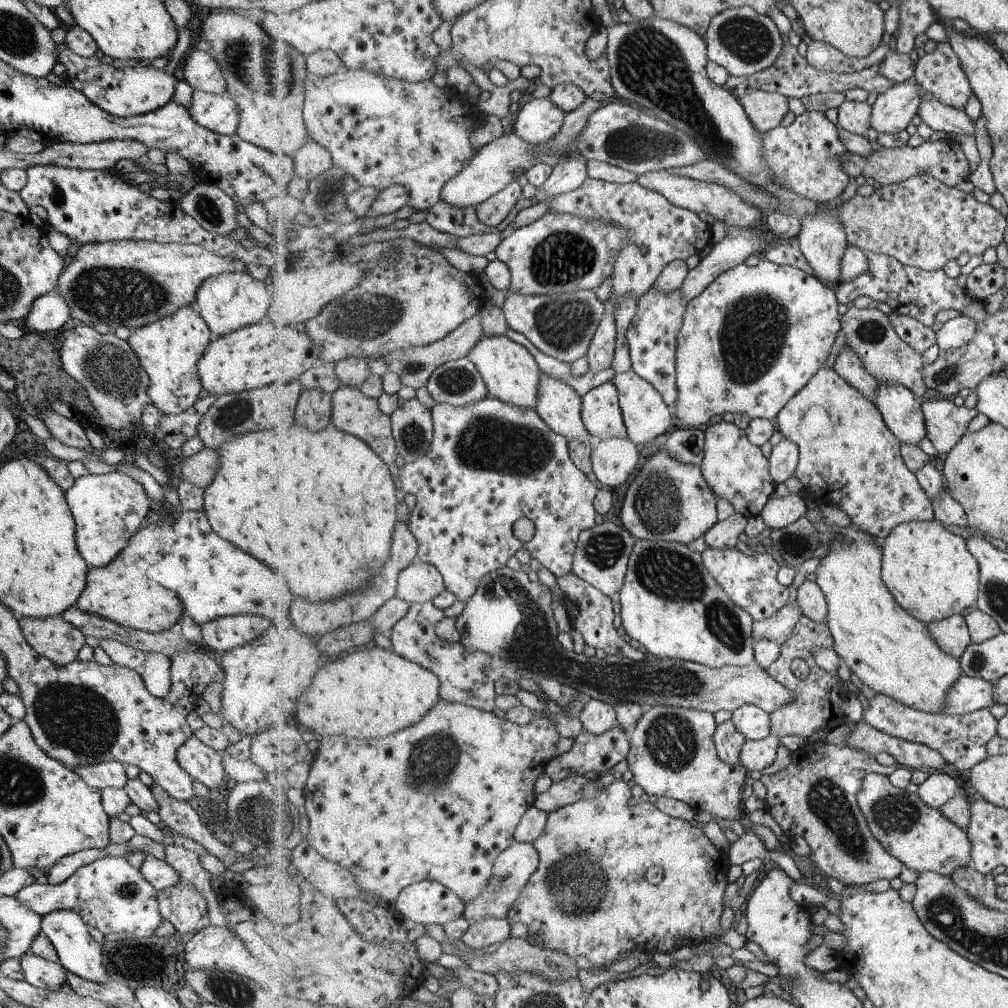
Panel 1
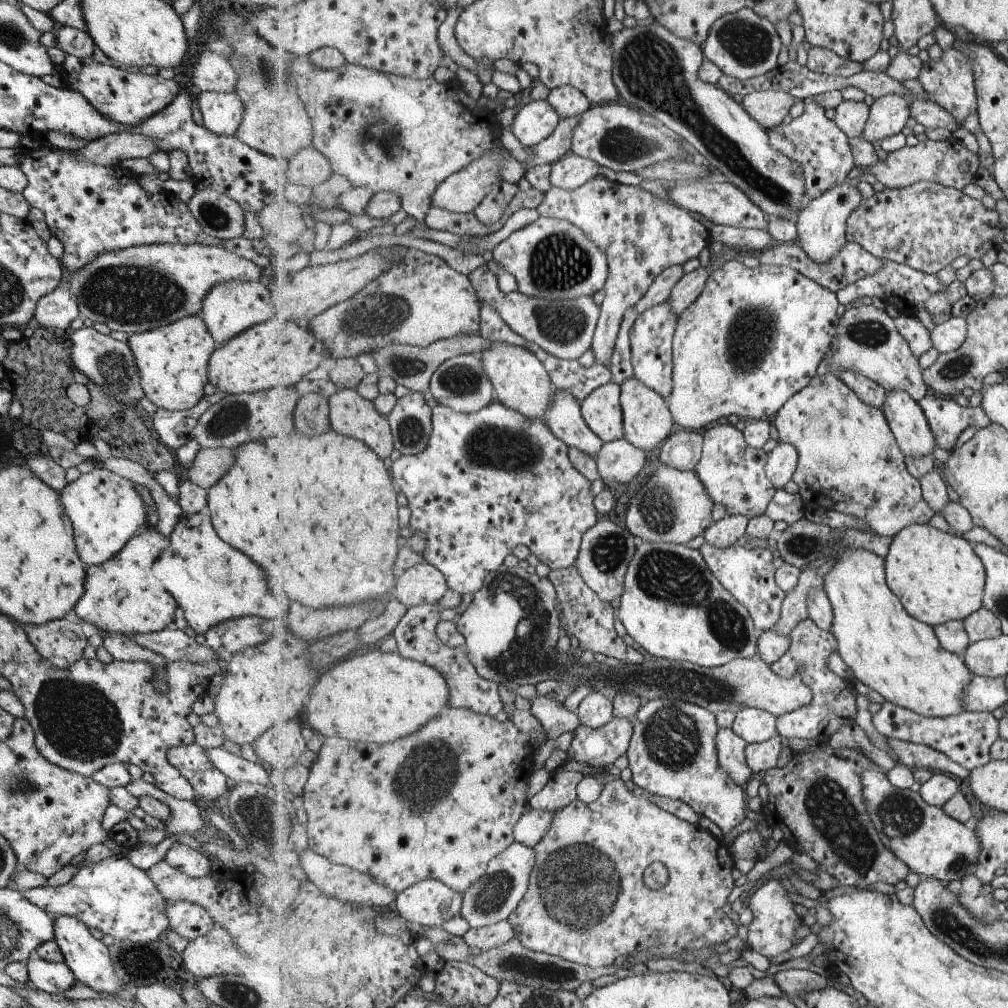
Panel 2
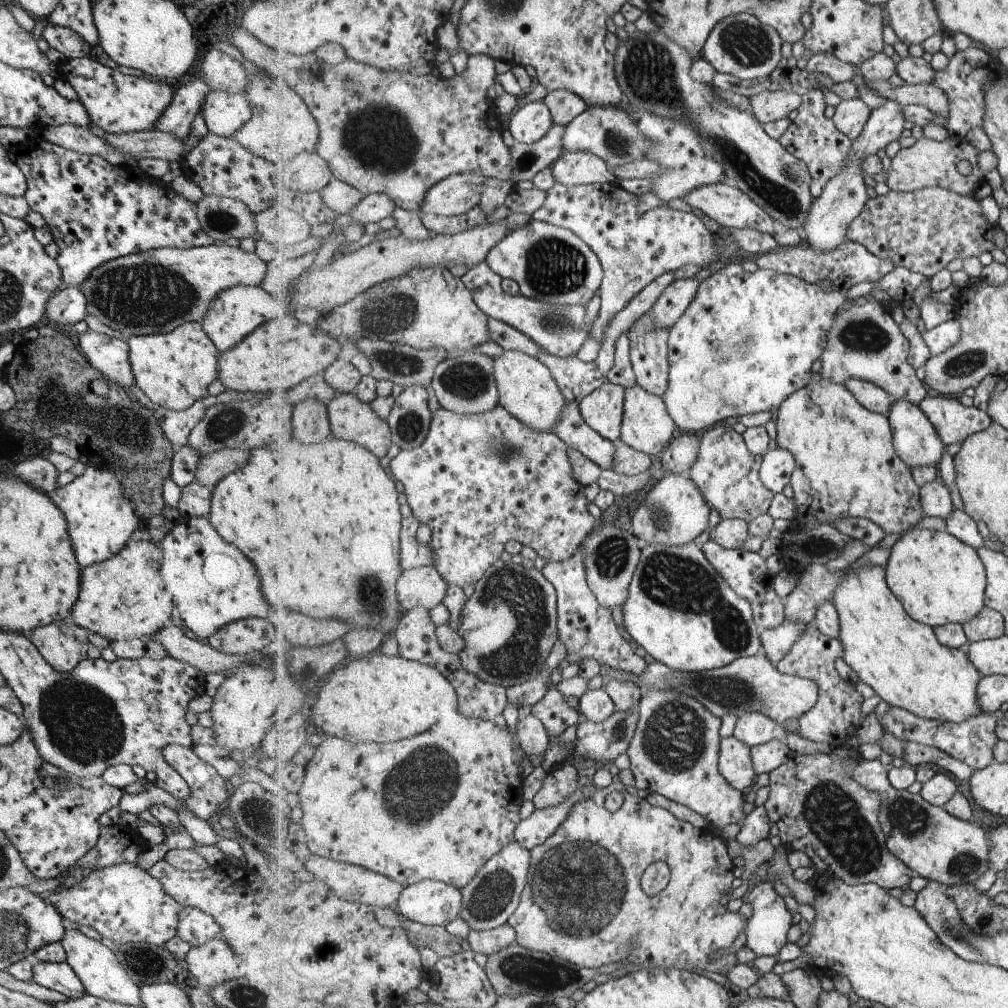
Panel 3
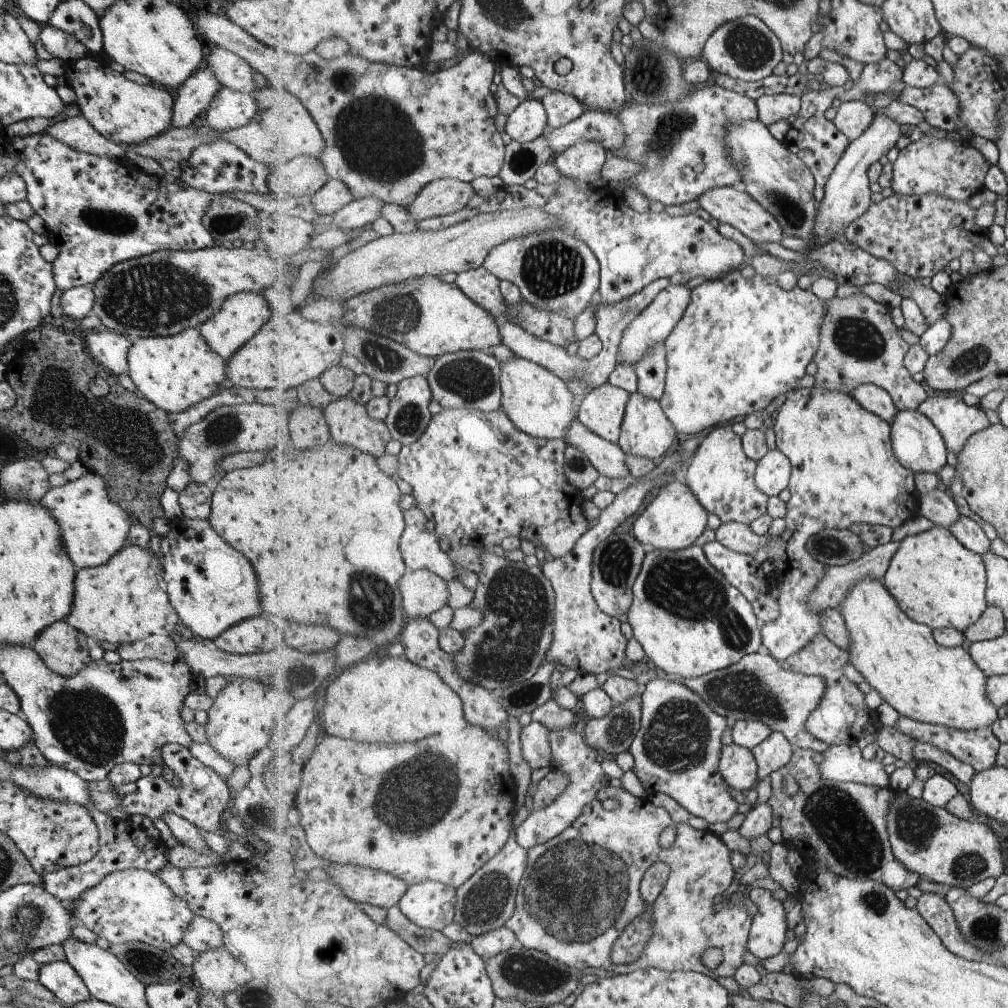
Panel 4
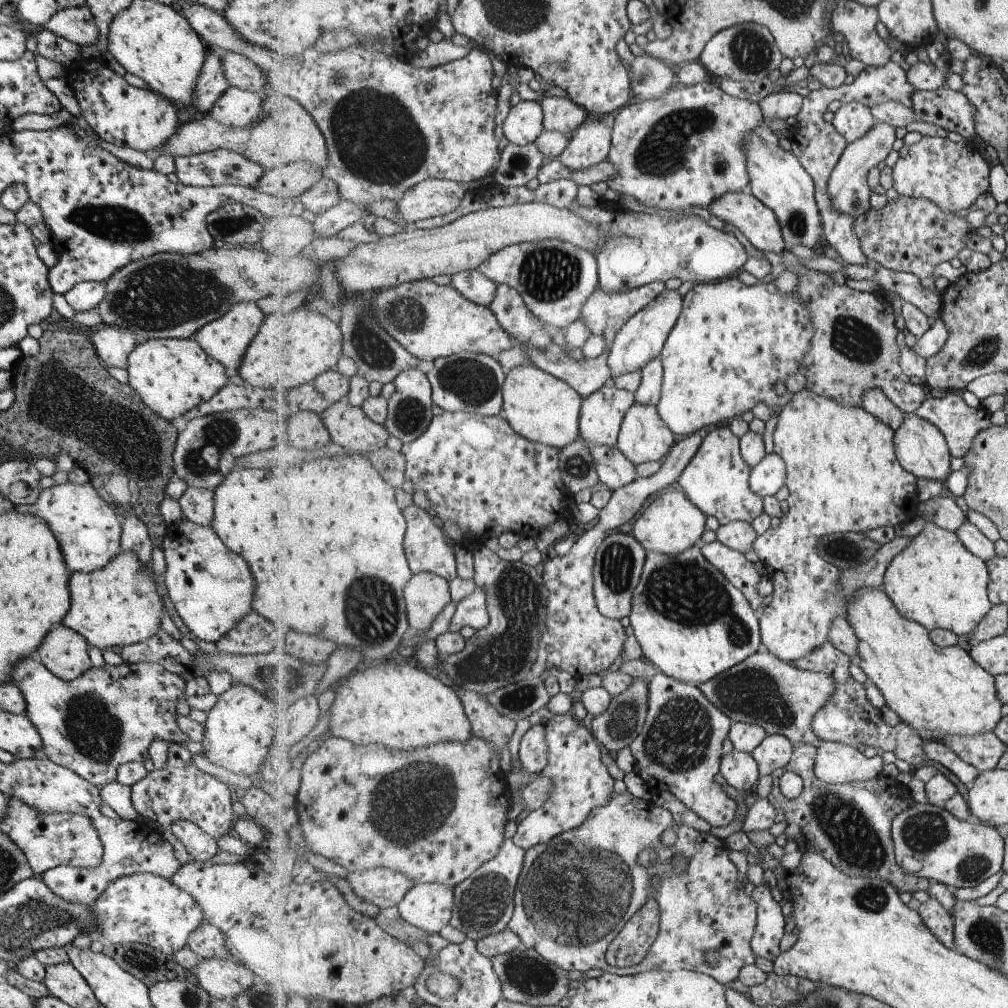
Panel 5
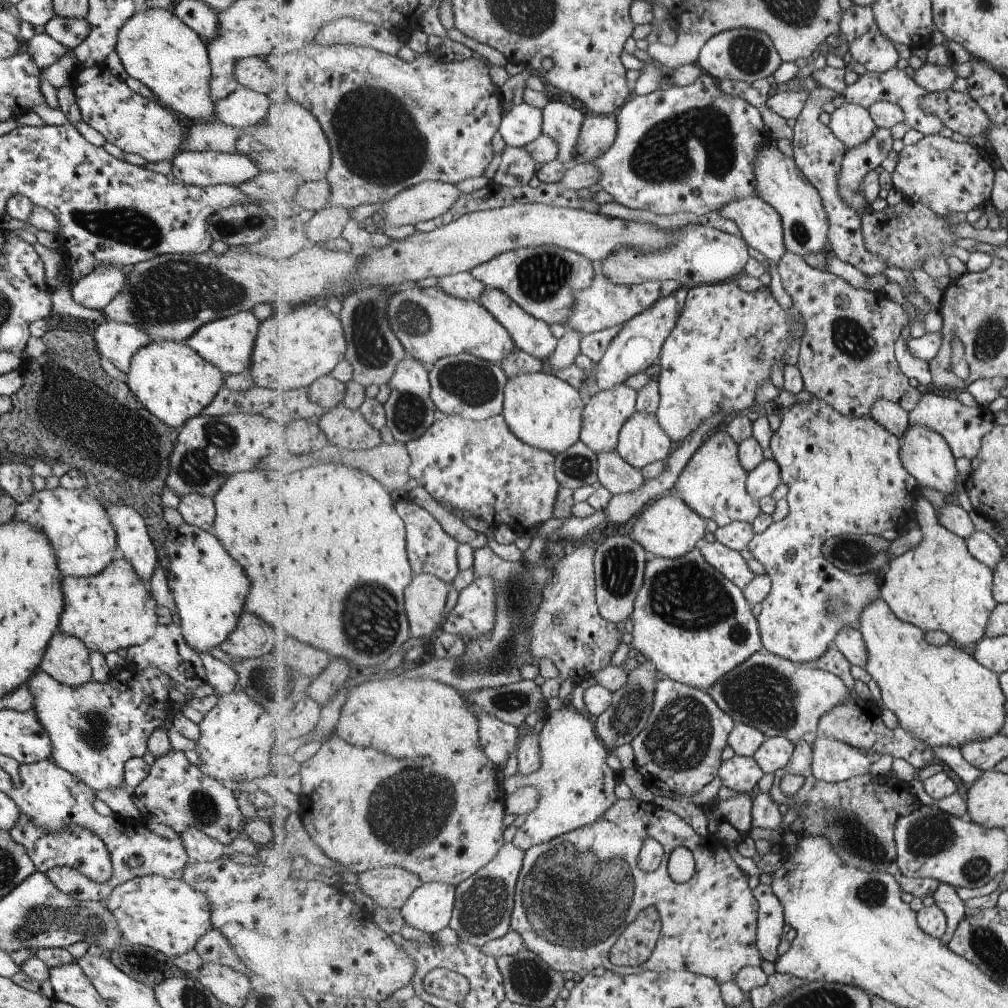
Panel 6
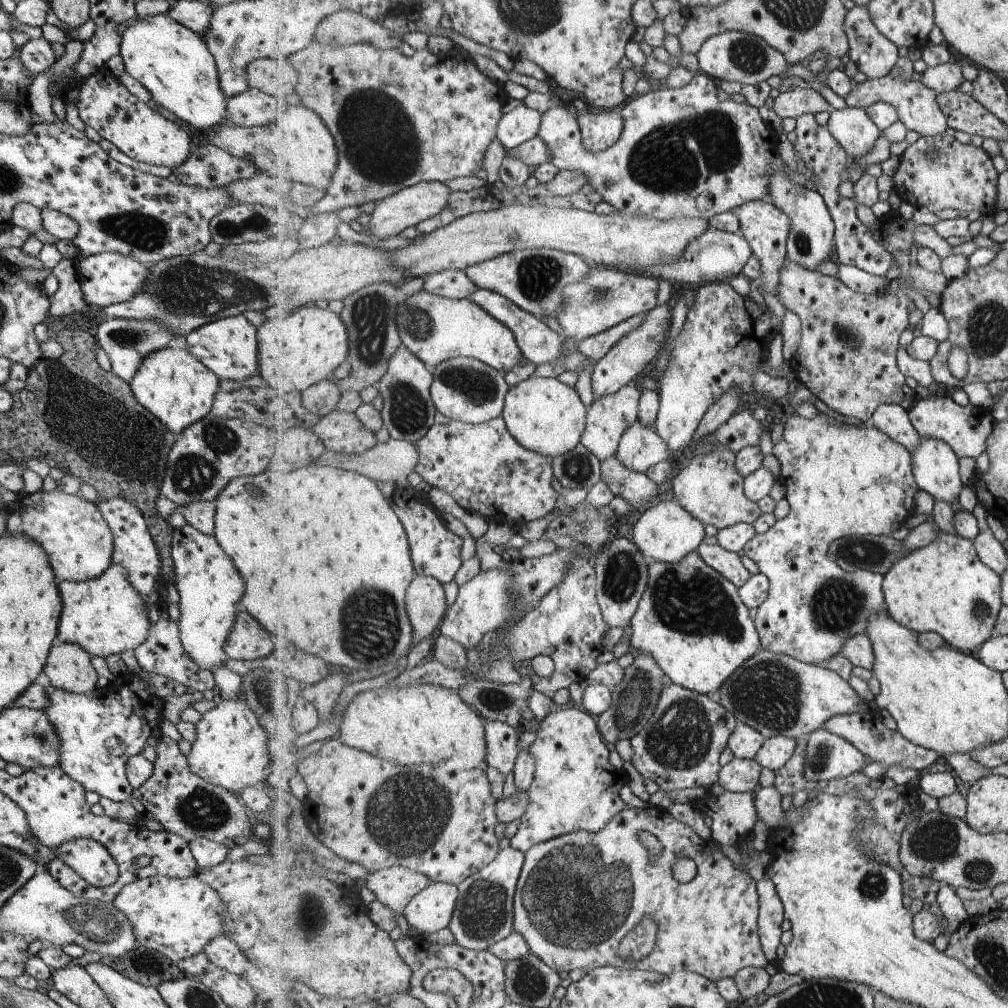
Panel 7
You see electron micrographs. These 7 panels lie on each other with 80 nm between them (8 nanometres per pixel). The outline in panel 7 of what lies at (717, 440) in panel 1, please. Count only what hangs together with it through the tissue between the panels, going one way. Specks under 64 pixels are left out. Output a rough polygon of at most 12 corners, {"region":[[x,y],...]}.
{"region":[[715,449],[682,465],[674,498],[705,526],[755,525],[736,454]]}

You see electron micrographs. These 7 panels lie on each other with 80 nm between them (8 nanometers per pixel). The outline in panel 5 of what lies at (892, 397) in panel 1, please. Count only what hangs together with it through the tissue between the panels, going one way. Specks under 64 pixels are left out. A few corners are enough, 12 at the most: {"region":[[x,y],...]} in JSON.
{"region":[[909,414],[895,432],[903,468],[946,482],[952,454],[935,424]]}

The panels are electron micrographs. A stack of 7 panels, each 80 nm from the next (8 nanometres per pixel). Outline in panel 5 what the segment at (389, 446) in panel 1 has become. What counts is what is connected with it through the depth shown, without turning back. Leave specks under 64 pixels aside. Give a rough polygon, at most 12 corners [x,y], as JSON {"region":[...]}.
{"region":[[347,398],[321,415],[333,442],[349,452],[377,452],[391,433]]}

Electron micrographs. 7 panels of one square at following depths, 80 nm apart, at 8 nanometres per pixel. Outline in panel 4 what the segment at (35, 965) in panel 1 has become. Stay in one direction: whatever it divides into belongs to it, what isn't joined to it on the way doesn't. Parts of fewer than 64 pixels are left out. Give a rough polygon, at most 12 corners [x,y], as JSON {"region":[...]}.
{"region":[[66,960],[40,965],[37,981],[66,1007],[91,998]]}

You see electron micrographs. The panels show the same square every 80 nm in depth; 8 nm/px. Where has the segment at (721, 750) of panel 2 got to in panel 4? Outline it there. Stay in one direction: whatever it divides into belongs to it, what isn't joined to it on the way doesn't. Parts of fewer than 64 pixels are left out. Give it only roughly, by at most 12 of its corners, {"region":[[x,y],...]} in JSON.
{"region":[[735,742],[722,748],[720,773],[746,794],[760,780],[754,752]]}

